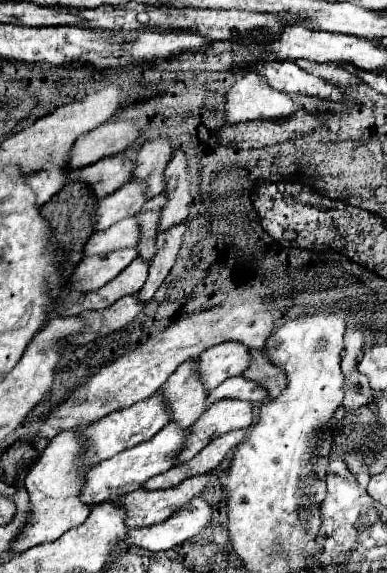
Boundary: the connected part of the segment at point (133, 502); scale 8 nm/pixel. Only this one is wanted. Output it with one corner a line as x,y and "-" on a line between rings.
209,471
203,475
189,477
169,489
159,489
159,491
141,489
129,495
121,495
121,499
109,499
109,501
125,503
129,511
133,511
133,515
129,515
129,527
149,527
149,525
167,521
183,505
199,497
199,493
203,493
213,479
215,479
215,473

